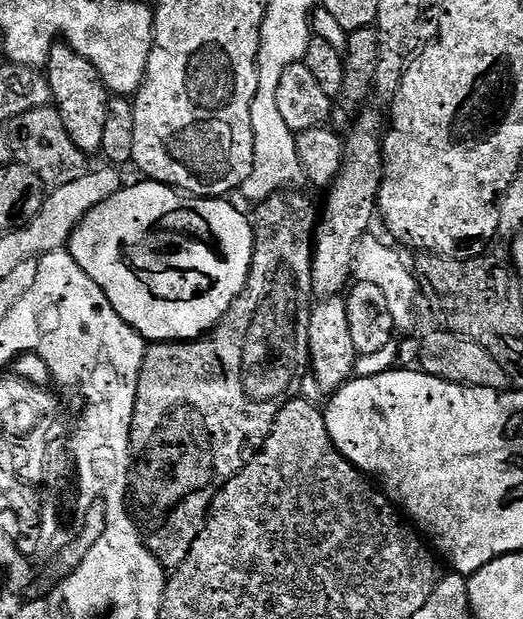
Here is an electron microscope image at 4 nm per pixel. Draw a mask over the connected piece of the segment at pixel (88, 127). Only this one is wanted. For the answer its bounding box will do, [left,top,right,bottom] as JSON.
[45,44,109,155]

